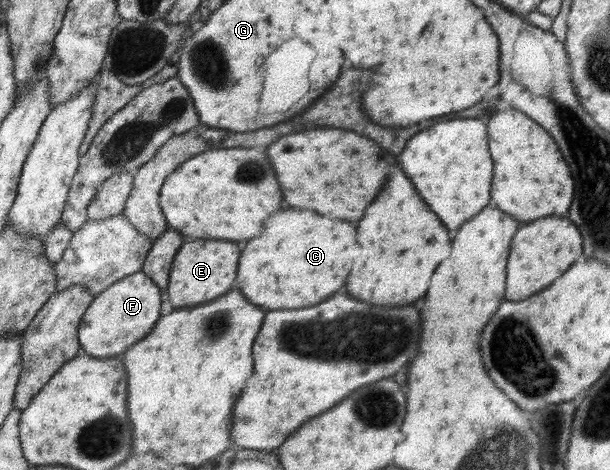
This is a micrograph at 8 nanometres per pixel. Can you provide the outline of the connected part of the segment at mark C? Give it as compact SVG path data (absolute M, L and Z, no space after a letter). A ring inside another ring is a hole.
M282 209L262 225L262 235L250 239L242 251L238 285L246 299L272 311L318 305L346 285L346 265L354 261L356 249L352 223L324 217L312 209Z

